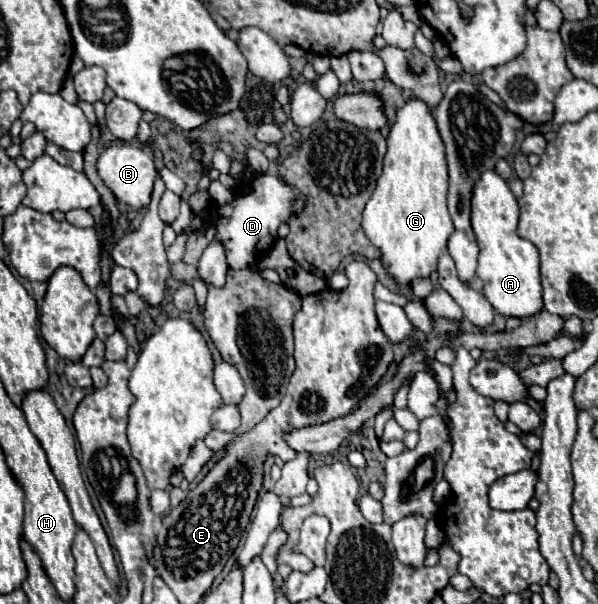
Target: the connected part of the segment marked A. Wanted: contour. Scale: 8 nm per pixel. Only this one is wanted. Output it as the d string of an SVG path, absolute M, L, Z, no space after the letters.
M496 170L482 172L472 190L472 228L480 248L476 276L484 282L484 296L504 316L530 318L542 310L538 248L516 234L520 218L518 200Z

